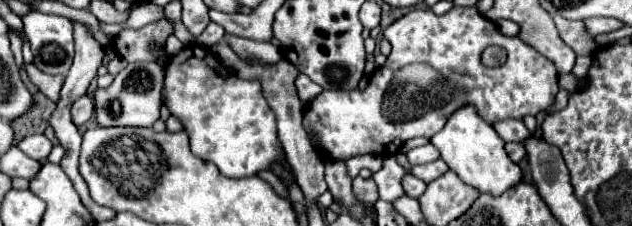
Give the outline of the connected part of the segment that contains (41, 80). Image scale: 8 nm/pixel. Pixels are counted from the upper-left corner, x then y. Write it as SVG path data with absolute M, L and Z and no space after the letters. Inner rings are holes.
M29 65L27 73L29 73L29 79L33 81L33 85L37 85L51 101L59 99L59 91L61 91L61 85L63 85L61 75L53 77L53 75L47 75L47 73L39 73L35 65Z

